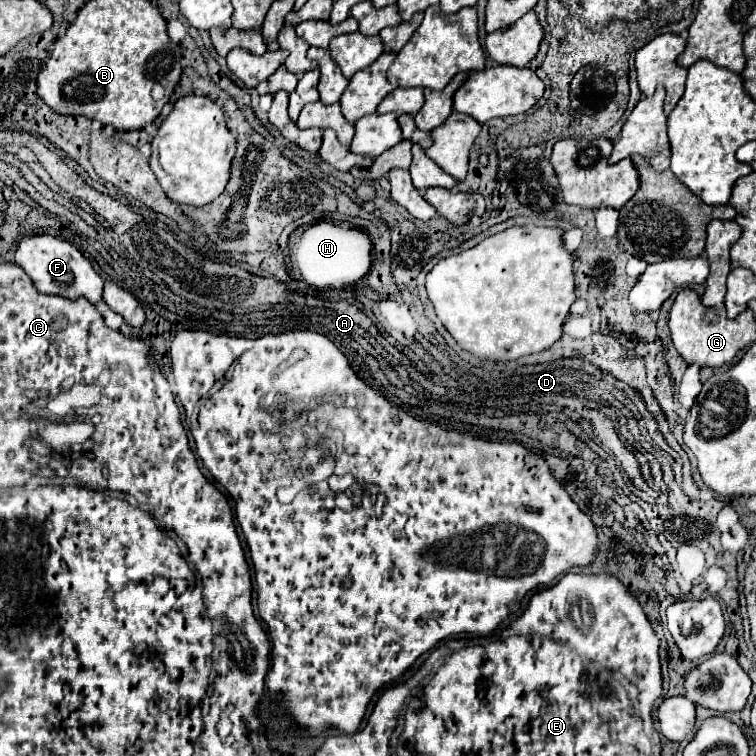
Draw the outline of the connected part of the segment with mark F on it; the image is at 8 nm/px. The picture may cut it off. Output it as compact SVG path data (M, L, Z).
M31 234L23 236L17 242L15 262L31 276L35 288L41 294L59 294L65 298L79 298L85 296L89 302L97 304L103 298L103 280L93 270L91 262L67 240L59 240L51 234Z

